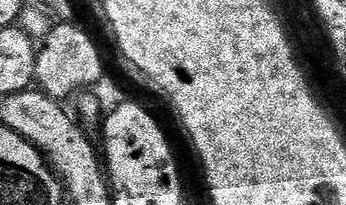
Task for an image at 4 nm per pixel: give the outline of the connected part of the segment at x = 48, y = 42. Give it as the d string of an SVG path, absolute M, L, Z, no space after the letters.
M57 22L49 29L49 33L40 41L33 75L36 87L46 92L51 98L62 102L68 96L92 89L106 75L105 64L101 61L101 52L97 44L80 28L77 22Z

